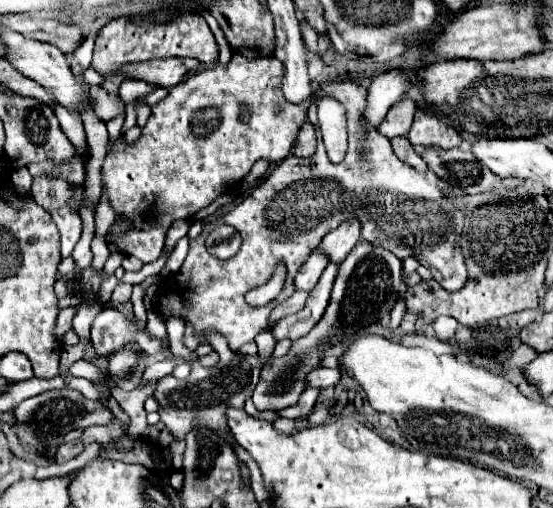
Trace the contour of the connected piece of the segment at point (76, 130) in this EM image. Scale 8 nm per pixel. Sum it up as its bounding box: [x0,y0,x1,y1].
[53,103,87,156]

